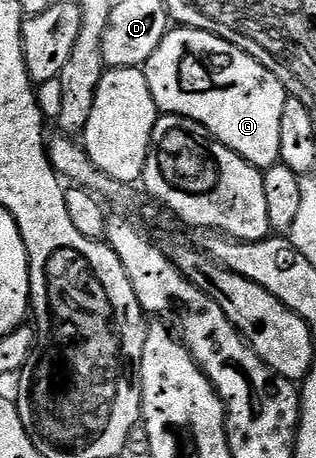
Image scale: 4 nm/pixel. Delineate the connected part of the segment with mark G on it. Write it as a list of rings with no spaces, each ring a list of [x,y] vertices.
[[[178,26],[167,31],[144,71],[159,113],[200,122],[253,168],[265,170],[279,163],[280,118],[284,118],[288,93],[276,74],[256,62],[256,58],[216,34]]]

